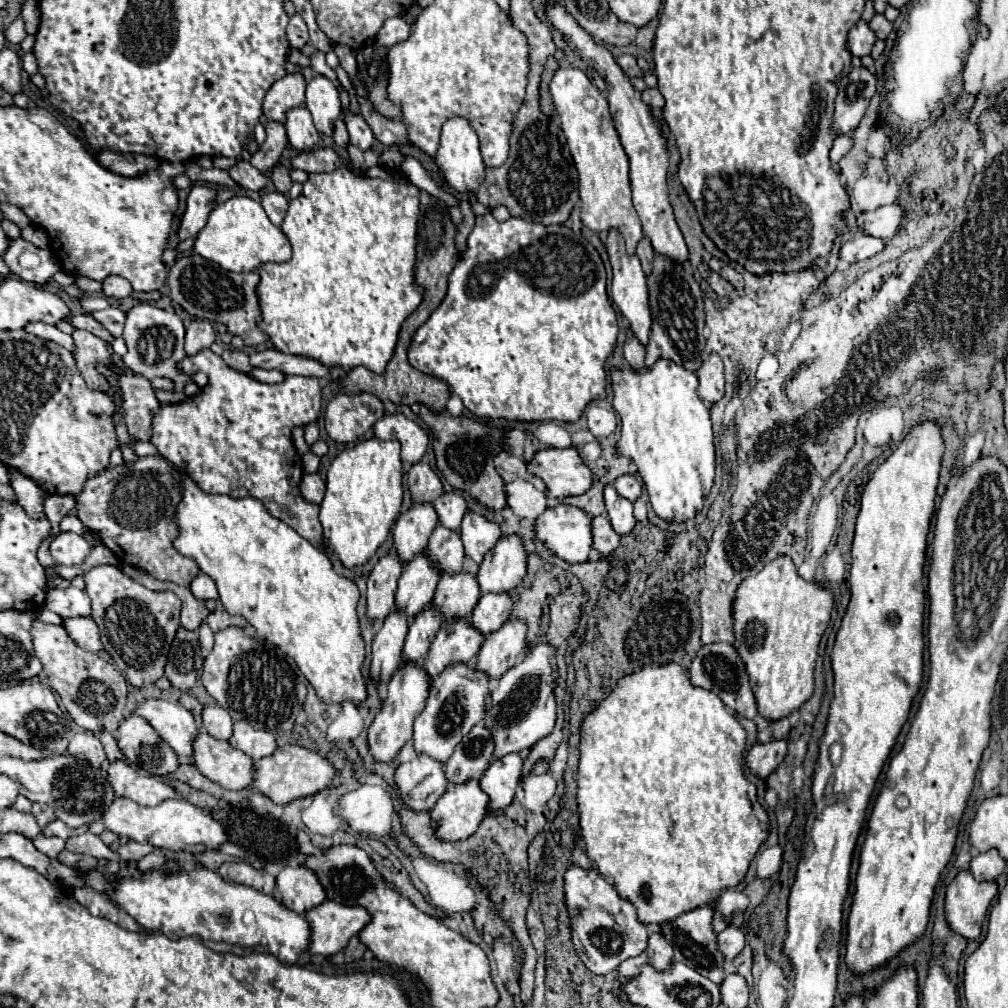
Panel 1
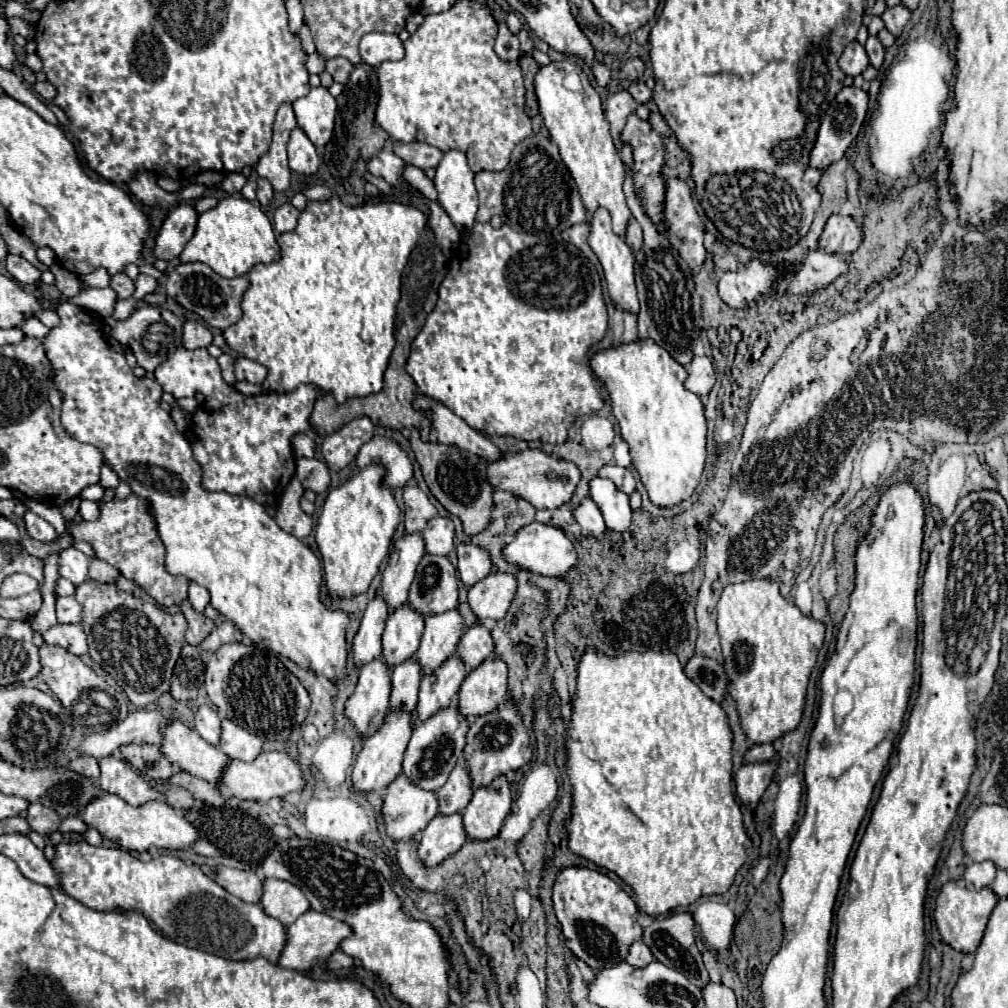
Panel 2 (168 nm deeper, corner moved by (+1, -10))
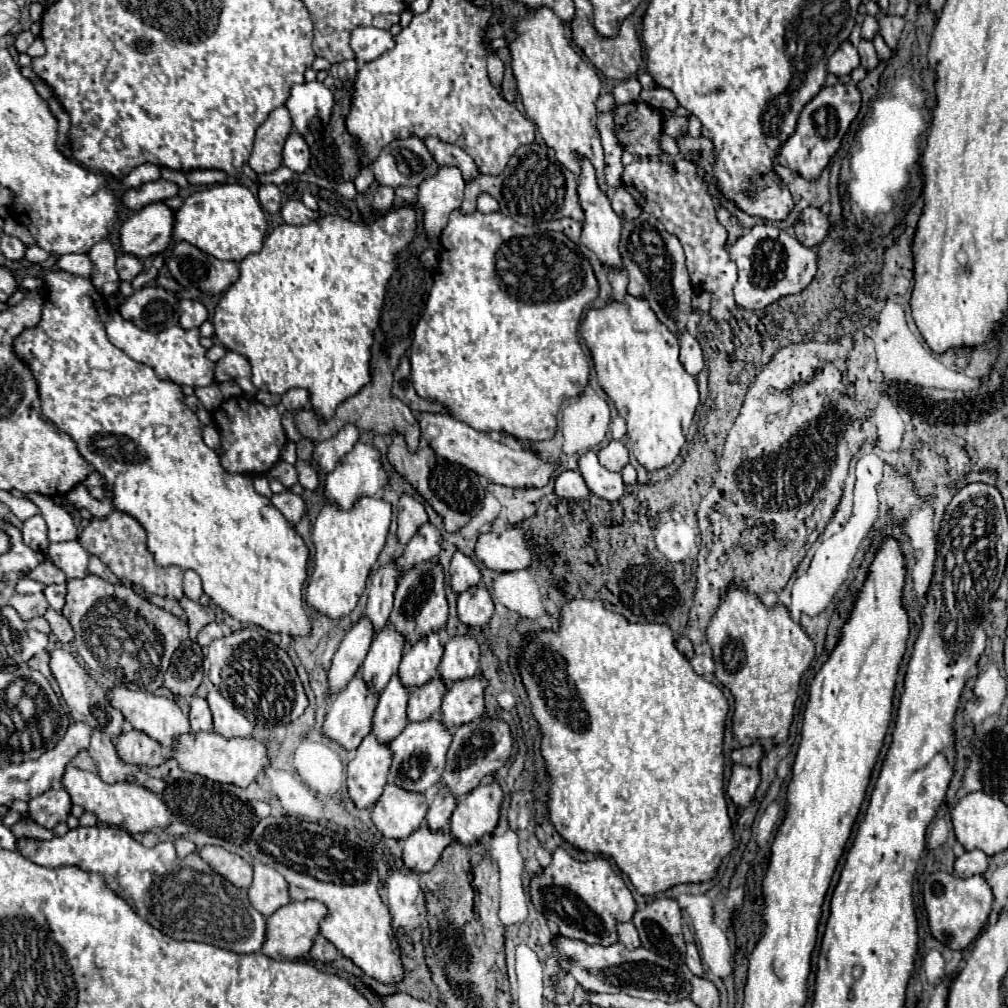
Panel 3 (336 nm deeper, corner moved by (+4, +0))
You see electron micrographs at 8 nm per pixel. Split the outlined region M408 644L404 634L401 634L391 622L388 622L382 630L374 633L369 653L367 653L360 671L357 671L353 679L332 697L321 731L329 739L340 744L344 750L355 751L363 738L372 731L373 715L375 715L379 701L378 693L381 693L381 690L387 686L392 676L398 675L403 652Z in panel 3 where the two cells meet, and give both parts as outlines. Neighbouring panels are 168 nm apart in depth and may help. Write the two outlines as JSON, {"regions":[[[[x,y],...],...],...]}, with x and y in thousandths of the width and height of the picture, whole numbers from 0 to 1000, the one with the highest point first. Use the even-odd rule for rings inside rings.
{"regions":[[[[388,617],[371,628],[366,648],[357,662],[362,677],[370,687],[378,688],[389,671],[395,670],[400,647],[405,639],[401,629]]],[[[354,666],[350,674],[329,691],[321,714],[322,717],[318,723],[319,727],[337,738],[341,744],[352,745],[360,732],[367,728],[370,723],[370,709],[372,709],[375,695],[375,688],[366,683],[366,679],[362,677],[358,666]]]]}

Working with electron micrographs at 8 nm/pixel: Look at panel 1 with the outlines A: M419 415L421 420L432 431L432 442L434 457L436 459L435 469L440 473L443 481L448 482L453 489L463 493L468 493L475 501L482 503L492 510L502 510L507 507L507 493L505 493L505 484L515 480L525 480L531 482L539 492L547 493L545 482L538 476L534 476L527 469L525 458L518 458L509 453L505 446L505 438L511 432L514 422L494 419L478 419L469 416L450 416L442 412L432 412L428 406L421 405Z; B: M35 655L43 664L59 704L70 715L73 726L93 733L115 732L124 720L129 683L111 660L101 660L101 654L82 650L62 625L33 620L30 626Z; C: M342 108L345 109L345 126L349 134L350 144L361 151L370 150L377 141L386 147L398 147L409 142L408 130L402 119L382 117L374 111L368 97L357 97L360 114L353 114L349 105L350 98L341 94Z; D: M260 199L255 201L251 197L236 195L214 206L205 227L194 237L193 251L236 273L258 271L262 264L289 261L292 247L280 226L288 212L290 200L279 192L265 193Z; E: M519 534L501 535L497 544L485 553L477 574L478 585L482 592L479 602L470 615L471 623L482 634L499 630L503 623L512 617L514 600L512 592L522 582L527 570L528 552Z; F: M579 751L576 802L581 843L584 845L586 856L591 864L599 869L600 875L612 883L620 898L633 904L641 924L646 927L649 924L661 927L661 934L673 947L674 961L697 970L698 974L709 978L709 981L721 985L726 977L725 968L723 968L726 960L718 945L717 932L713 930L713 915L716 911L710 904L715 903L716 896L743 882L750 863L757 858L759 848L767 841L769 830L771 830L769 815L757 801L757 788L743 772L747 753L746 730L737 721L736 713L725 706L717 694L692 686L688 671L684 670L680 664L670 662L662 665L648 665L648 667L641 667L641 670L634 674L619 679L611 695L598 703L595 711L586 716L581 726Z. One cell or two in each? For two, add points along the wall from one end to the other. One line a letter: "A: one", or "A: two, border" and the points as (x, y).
A: two, border (508, 453), (500, 450), (493, 457), (493, 465), (497, 474), (505, 483)
B: one
C: two, border (360, 114), (368, 127), (376, 139)
D: two, border (259, 201), (266, 215), (279, 227)
E: two, border (511, 592), (508, 590), (482, 594)
F: two, border (709, 906), (703, 905), (681, 913), (661, 927)

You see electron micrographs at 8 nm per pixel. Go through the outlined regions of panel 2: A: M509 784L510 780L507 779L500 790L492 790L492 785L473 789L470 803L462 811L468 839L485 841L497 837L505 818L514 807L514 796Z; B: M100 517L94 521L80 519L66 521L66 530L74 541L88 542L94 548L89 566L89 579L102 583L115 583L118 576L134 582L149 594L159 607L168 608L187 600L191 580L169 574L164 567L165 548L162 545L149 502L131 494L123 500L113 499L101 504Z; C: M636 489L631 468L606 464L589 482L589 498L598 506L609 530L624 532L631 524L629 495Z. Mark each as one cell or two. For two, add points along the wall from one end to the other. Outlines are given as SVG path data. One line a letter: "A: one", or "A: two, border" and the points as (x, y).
A: one
B: two, border (93, 557), (106, 561), (119, 574)
C: two, border (597, 475), (607, 477), (628, 495)

